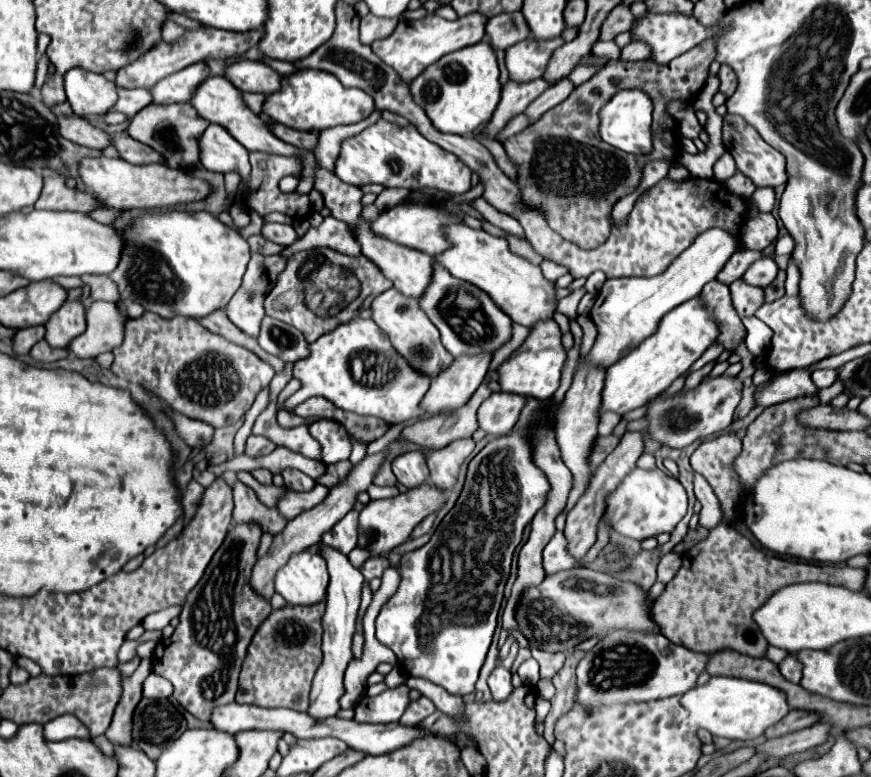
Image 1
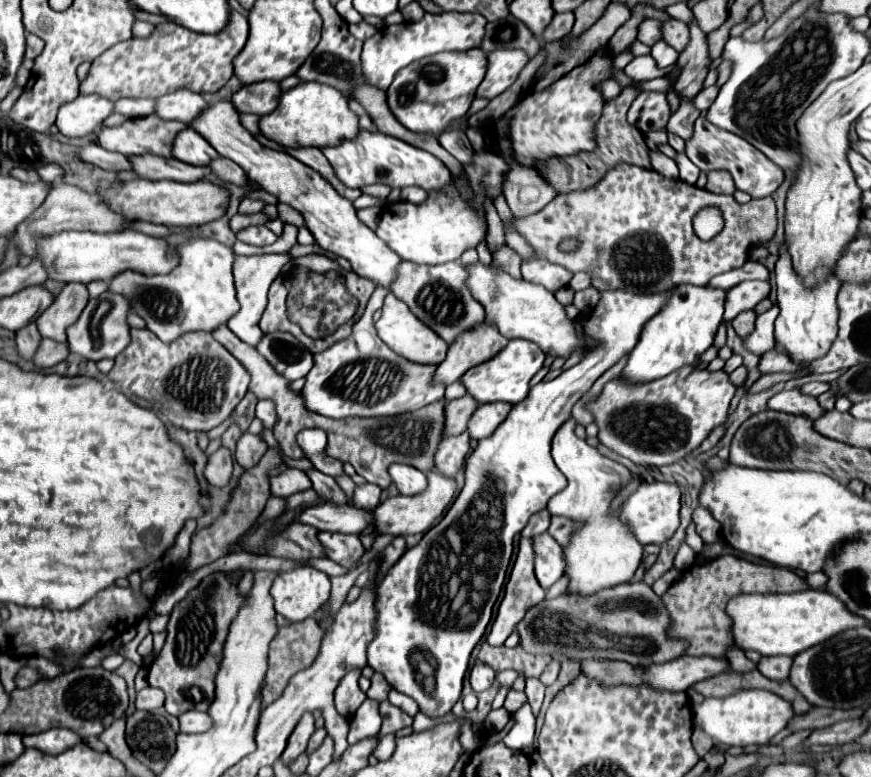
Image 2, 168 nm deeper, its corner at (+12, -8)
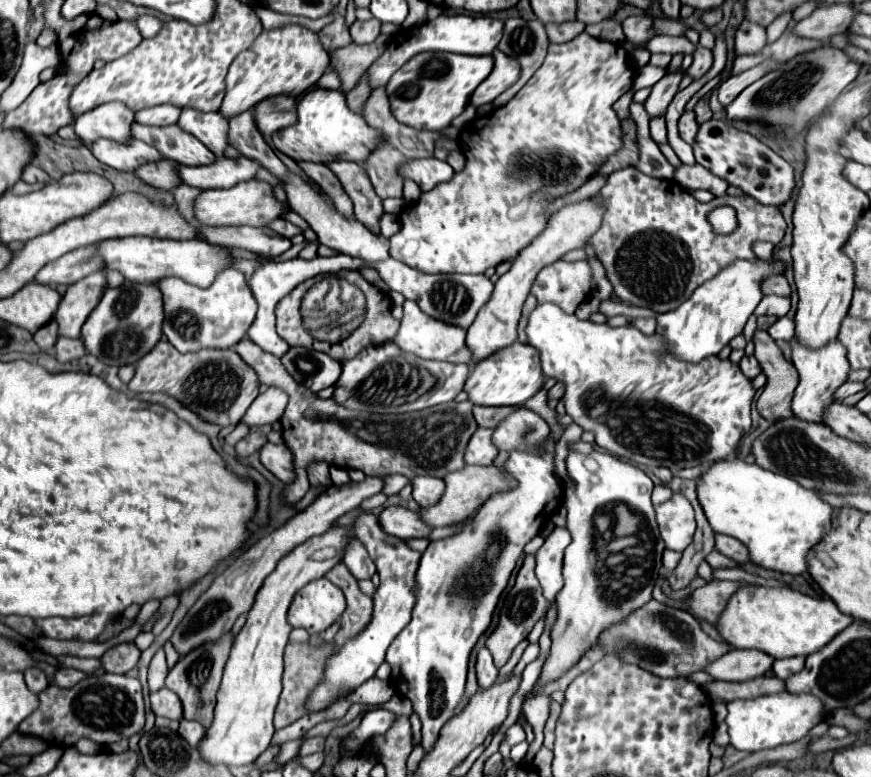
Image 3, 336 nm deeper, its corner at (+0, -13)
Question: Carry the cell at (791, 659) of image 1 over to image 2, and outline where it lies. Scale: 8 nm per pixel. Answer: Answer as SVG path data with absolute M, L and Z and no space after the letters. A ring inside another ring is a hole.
M770 656L770 658L762 658L760 664L758 664L760 674L764 674L766 678L776 680L776 682L788 680L790 668L792 668L790 656Z

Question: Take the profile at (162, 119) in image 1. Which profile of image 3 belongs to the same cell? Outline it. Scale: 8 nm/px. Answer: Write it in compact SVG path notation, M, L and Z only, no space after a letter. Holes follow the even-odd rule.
M98 139L96 143L92 143L92 153L100 163L124 173L134 173L138 165L164 159L154 147L138 139L132 139L126 145L118 145L108 139Z

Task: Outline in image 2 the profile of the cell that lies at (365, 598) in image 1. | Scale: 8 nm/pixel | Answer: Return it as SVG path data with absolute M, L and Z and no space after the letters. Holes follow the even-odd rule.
M352 668L344 678L342 682L338 684L336 692L334 692L334 704L336 704L336 710L350 718L352 712L356 712L356 708L366 700L366 694L360 690L358 686L358 678L362 676L362 672L358 668Z

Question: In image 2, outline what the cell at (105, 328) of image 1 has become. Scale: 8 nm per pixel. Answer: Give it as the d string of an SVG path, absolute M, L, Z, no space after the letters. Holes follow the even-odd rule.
M104 292L98 298L92 298L80 318L68 328L68 348L72 354L78 354L86 360L102 360L102 358L116 358L130 342L126 314L130 306L128 300L120 294Z

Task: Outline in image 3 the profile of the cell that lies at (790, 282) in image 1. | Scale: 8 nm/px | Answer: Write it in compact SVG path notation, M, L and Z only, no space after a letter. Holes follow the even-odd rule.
M787 316L782 319L776 319L776 323L768 329L768 335L778 341L778 339L790 339L794 335L794 321Z

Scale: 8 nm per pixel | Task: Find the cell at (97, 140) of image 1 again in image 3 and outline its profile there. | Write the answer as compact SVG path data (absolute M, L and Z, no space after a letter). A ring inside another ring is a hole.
M166 159L166 161L154 161L154 163L146 163L146 165L138 167L136 175L152 187L172 191L178 185L182 185L180 177L176 177L176 169L178 169L178 163Z

